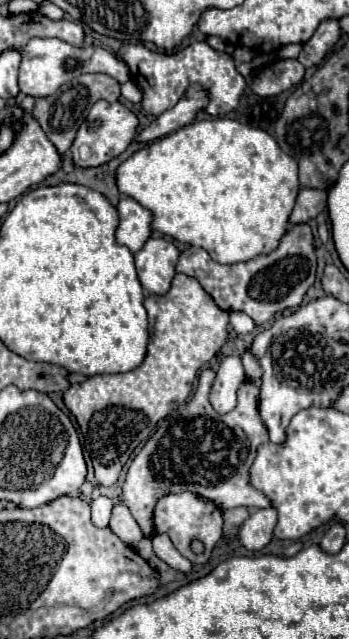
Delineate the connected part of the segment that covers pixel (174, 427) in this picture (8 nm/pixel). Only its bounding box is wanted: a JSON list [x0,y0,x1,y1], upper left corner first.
[122,369,270,539]

